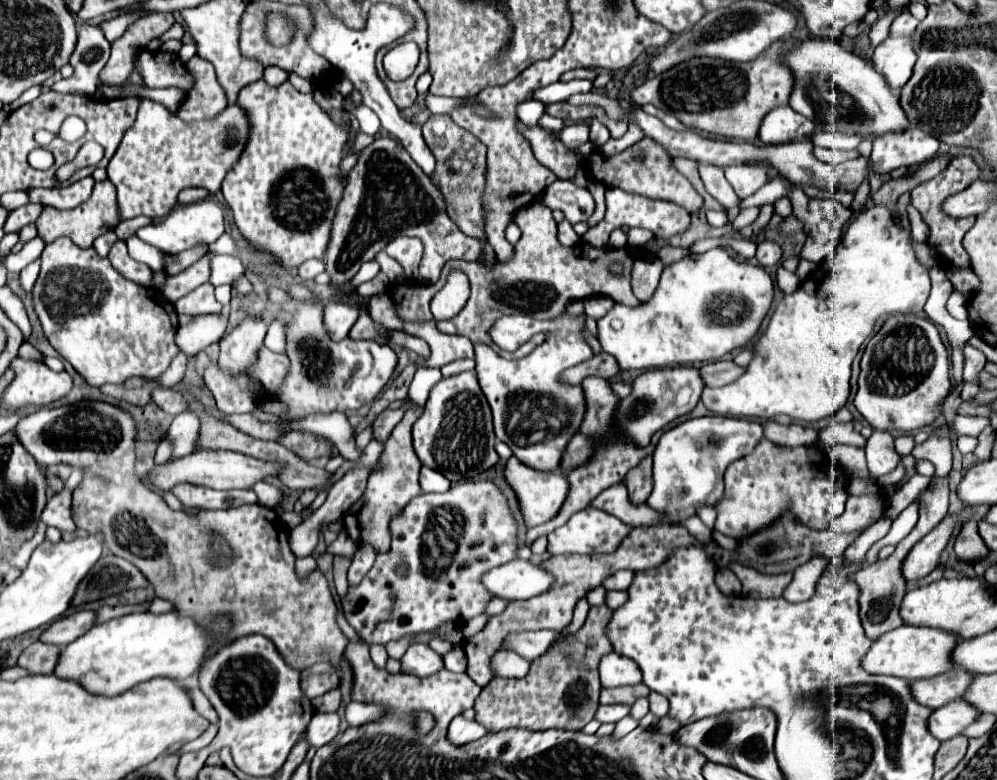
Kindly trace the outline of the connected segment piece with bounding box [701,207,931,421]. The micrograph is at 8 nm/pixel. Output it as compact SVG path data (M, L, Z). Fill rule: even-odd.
M865 207L853 215L835 255L827 263L831 269L825 281L811 281L809 277L795 293L785 295L779 301L765 333L753 345L753 359L745 373L725 387L703 391L701 401L711 413L757 419L789 415L801 421L819 421L823 417L831 417L839 407L845 405L849 397L851 363L861 343L869 337L875 321L887 313L921 313L929 297L929 269L919 265L911 233L901 229L885 207Z

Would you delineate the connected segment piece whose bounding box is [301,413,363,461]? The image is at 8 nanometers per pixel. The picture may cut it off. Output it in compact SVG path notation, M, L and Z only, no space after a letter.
M329 413L329 415L309 415L301 429L307 429L311 433L323 433L323 437L331 439L335 447L339 449L341 457L347 461L359 461L363 457L363 449L355 445L353 429L345 415L341 413Z

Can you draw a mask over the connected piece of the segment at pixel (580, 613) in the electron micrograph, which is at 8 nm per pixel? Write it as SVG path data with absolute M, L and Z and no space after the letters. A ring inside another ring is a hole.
M581 599L579 603L577 603L577 607L575 607L575 615L573 615L573 621L561 631L561 635L559 637L567 637L567 635L573 635L583 623L585 623L585 619L587 619L587 609L589 609L591 605L585 601L585 599Z

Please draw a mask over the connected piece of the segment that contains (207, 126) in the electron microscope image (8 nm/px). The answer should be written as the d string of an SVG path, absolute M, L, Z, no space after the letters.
M137 95L141 105L137 113L135 125L125 133L117 153L107 165L107 177L117 189L117 201L119 201L119 211L121 219L131 219L137 215L161 219L165 217L171 207L177 203L177 195L185 187L205 187L211 195L215 195L221 189L221 181L225 179L225 173L239 161L247 141L249 141L249 117L247 113L235 103L227 105L223 113L209 121L193 121L185 123L181 121L175 113L165 109L161 103L155 103L147 97Z

